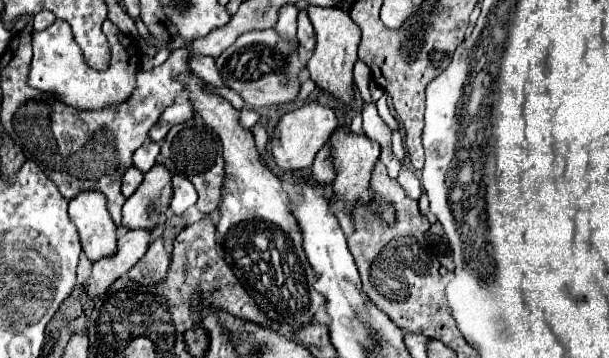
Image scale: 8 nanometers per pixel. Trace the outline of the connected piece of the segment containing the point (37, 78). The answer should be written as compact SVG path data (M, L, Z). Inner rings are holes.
M56 19L44 31L34 31L32 33L34 59L32 59L30 75L28 75L30 87L42 93L54 95L56 99L60 99L62 103L78 111L94 111L94 109L104 109L104 107L128 101L130 95L134 93L136 73L140 69L140 53L136 53L134 39L122 33L112 21L106 19L102 23L102 33L108 37L110 47L112 47L112 59L110 59L108 71L96 71L86 65L84 55L72 37L72 29L68 21Z

